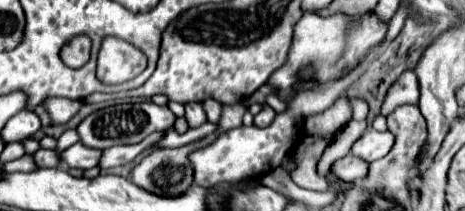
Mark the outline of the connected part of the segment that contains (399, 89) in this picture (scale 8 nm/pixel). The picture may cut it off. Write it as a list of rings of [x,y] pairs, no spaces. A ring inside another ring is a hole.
[[[414,71],[402,73],[396,79],[396,85],[392,85],[386,93],[386,99],[384,99],[384,105],[382,105],[382,115],[392,113],[396,107],[400,107],[404,103],[418,103],[418,97],[420,97],[418,79],[416,79]]]

